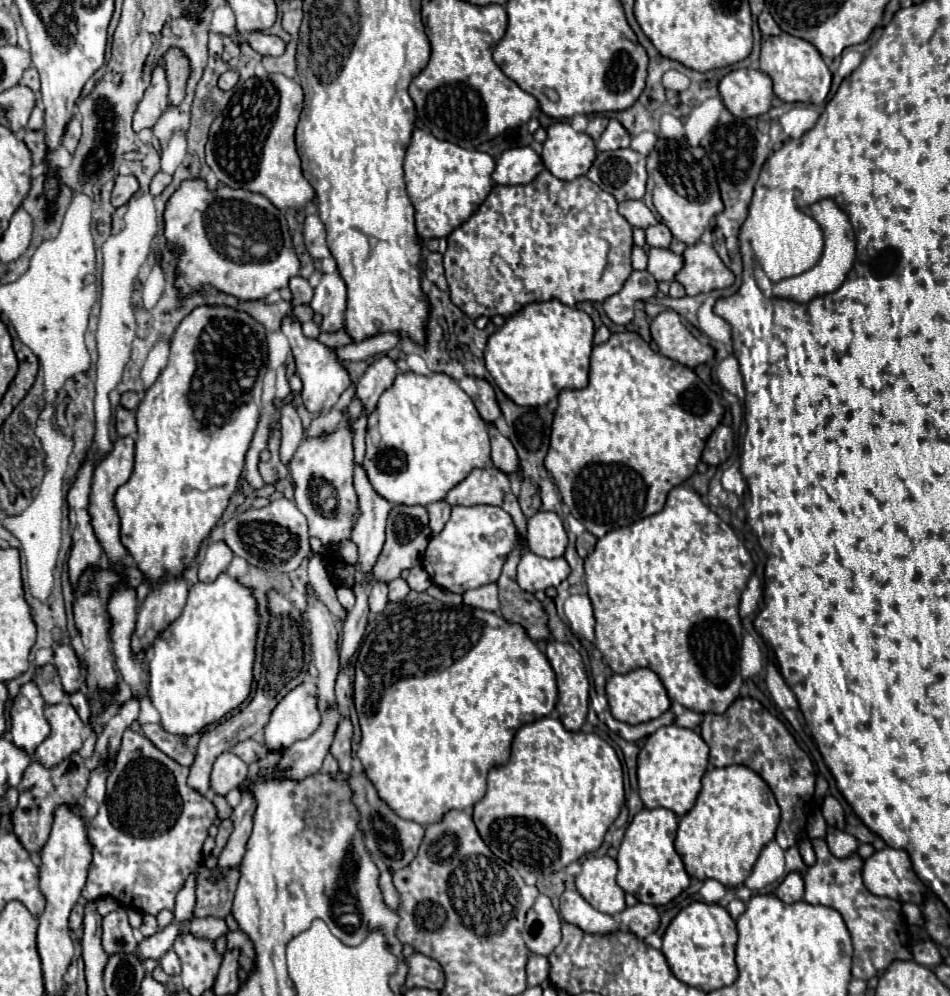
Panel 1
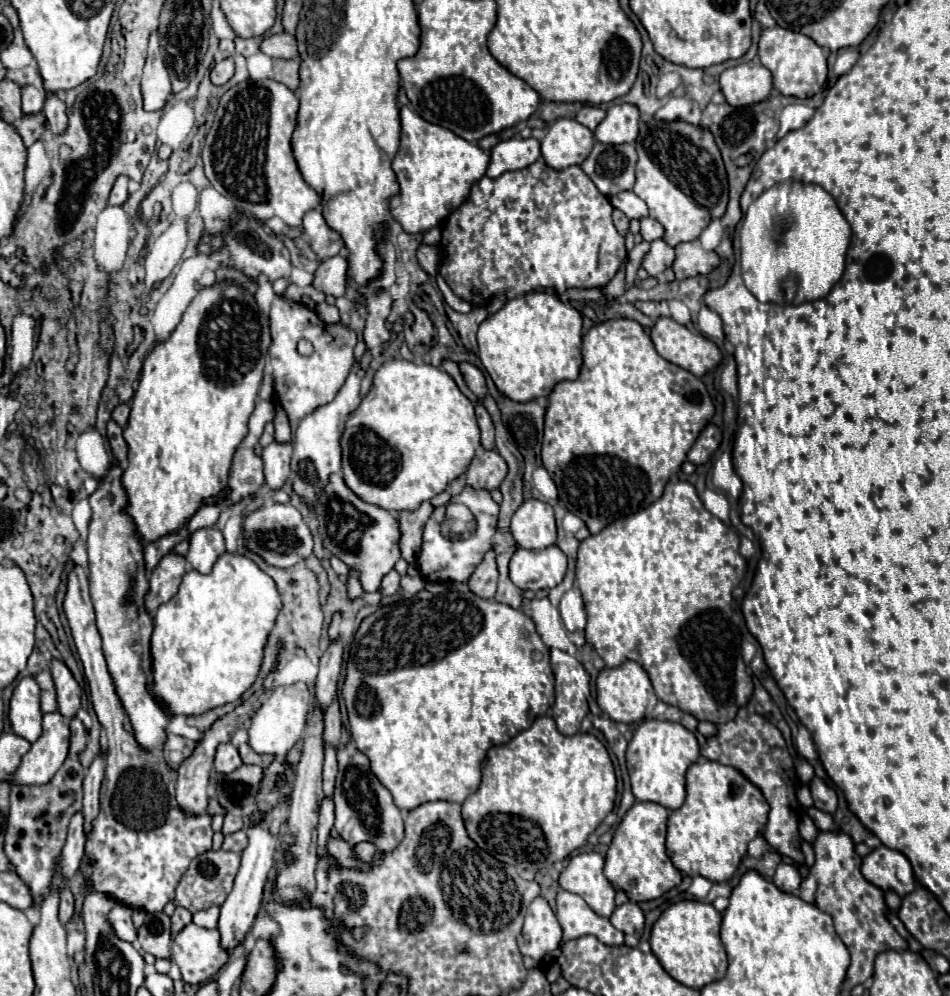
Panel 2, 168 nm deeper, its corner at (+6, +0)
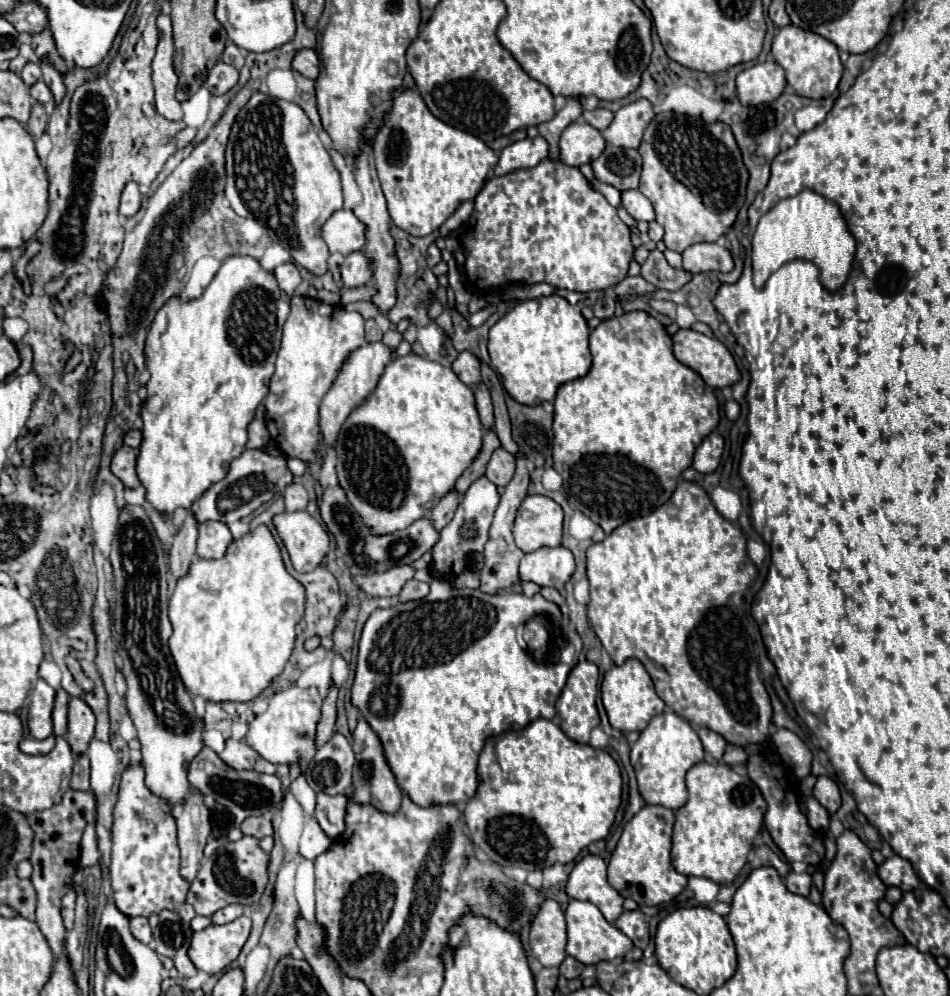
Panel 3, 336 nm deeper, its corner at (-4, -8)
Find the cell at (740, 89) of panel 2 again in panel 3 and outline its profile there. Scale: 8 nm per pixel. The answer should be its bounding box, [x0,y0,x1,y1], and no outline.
[736,62,786,106]

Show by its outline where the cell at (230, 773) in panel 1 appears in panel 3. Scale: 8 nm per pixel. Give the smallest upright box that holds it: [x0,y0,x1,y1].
[220,740,258,772]

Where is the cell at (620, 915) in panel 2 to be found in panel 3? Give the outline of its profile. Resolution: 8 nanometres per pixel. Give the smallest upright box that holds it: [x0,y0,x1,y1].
[616,910,650,948]

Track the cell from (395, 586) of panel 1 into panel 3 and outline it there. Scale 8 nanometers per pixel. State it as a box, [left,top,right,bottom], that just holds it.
[354,566,414,598]

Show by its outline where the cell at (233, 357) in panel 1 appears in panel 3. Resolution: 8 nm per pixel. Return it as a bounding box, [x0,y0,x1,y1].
[136,256,290,516]

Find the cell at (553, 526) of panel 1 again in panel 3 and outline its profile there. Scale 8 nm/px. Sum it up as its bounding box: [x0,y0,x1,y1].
[514,496,562,552]

